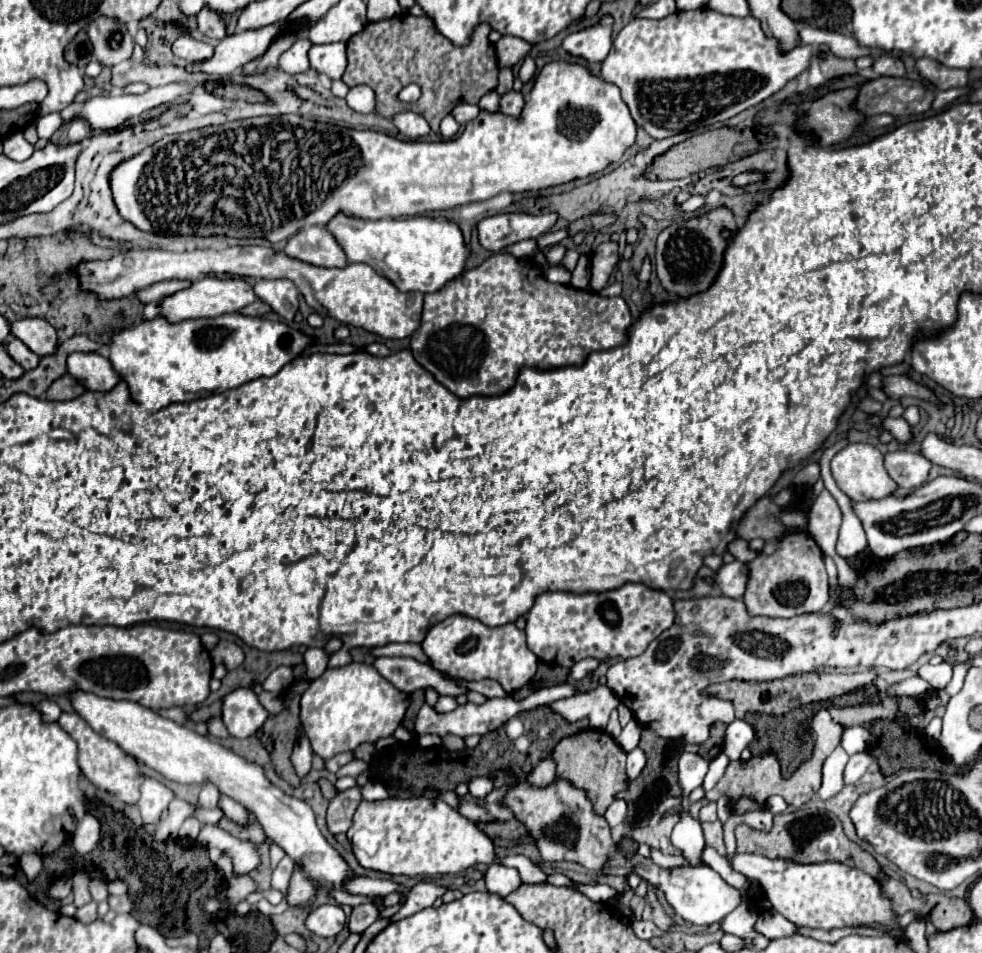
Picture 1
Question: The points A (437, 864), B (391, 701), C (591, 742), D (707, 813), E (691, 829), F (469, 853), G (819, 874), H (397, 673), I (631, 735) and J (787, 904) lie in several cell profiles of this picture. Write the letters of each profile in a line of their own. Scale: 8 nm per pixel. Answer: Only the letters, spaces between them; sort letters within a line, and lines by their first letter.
A F
B
C
D
E
G J
H
I

